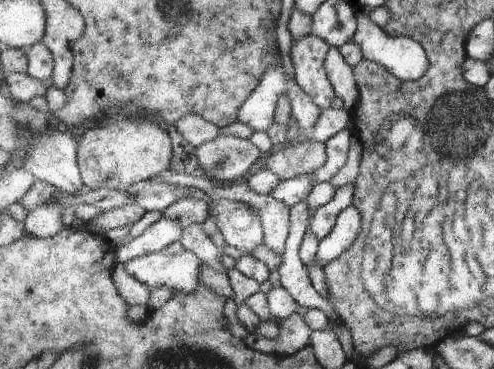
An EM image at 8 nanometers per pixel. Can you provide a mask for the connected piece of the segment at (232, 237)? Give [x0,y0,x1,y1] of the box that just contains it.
[208,199,264,255]

